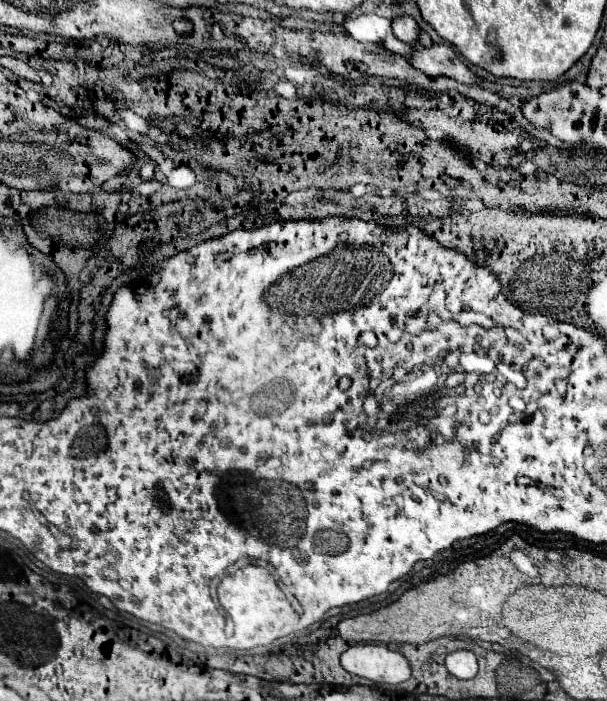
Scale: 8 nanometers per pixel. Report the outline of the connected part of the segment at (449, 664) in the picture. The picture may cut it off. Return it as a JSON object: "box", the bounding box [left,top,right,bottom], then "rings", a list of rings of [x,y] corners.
{"box":[444,650,478,680],"rings":[[[456,650],[456,652],[448,654],[444,666],[458,680],[468,680],[468,678],[474,678],[478,674],[476,656],[470,650]]]}

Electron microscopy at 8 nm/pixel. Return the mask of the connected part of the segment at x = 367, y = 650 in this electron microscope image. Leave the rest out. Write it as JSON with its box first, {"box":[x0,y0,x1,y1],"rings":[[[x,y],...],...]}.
{"box":[340,644,410,684],"rings":[[[354,644],[342,654],[340,662],[346,672],[372,682],[400,684],[410,678],[408,660],[382,644]]]}

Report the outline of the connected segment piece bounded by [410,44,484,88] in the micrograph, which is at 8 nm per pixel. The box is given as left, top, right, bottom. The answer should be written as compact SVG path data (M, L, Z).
M434 44L432 48L414 46L414 54L412 54L410 62L420 72L424 72L426 76L432 76L432 78L448 76L462 84L478 86L478 88L484 82L464 62L460 62L460 58L452 50L452 46L444 46L444 44Z

